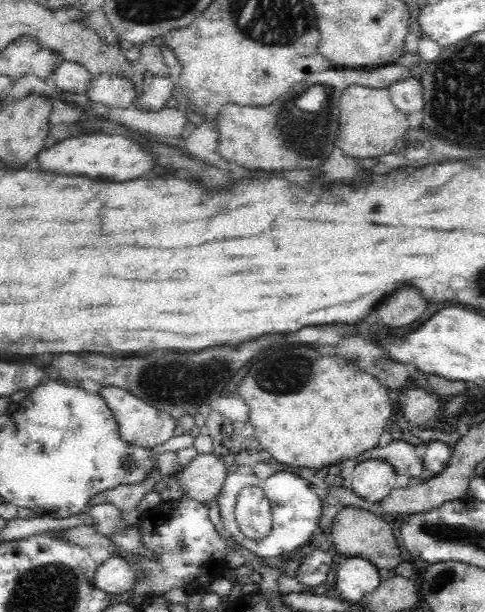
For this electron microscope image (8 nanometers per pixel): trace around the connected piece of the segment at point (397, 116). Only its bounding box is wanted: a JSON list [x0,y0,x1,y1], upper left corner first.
[335,85,410,158]

